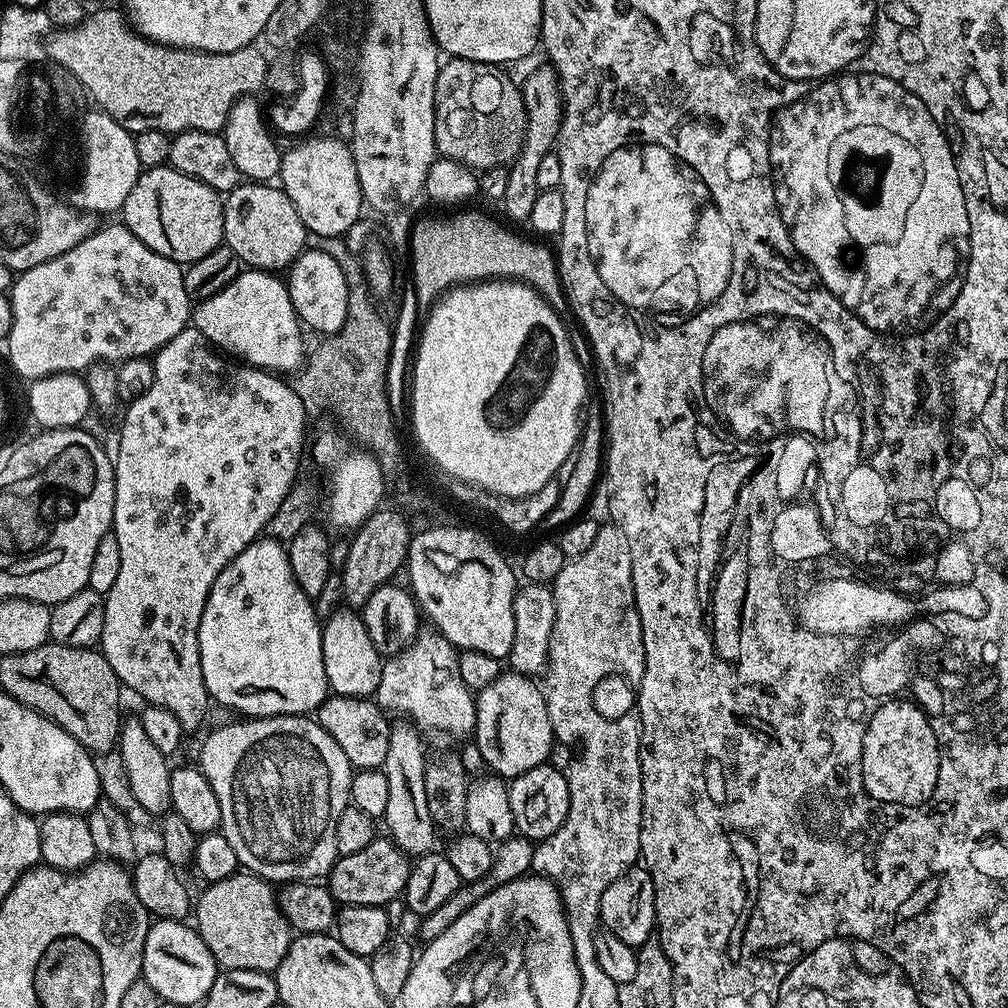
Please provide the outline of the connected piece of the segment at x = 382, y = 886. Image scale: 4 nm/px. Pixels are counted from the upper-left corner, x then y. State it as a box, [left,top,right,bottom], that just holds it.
[326,836,409,907]

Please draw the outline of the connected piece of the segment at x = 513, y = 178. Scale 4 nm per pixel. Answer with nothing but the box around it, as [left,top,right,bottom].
[502,62,564,222]

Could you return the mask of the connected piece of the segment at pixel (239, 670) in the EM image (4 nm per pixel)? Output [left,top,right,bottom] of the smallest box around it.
[200,538,330,718]

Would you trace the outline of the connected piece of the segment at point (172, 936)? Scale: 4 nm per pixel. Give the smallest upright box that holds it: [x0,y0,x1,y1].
[142,919,218,1004]

